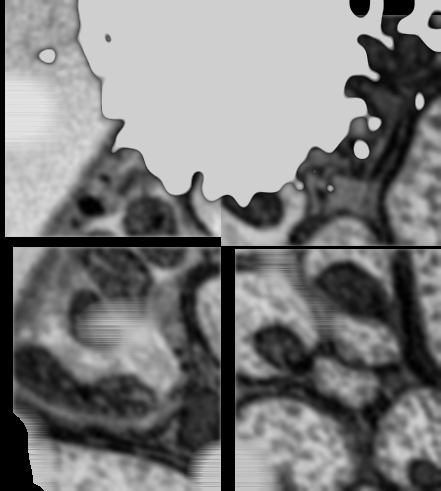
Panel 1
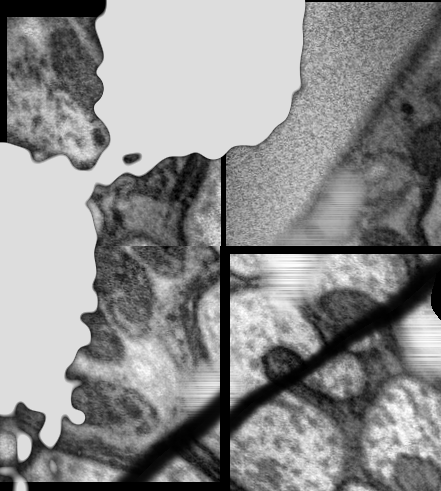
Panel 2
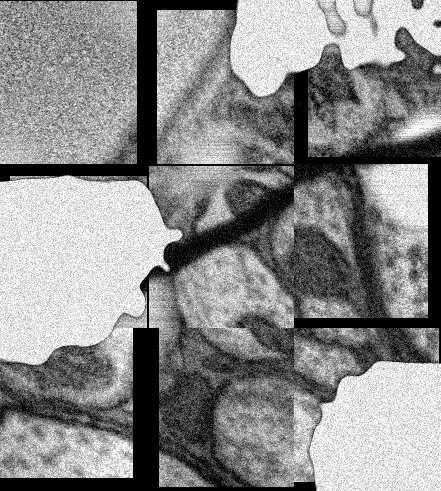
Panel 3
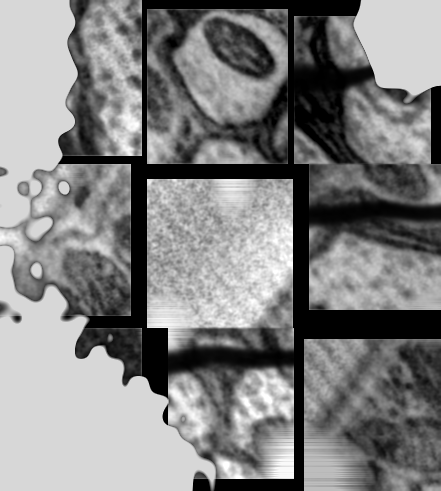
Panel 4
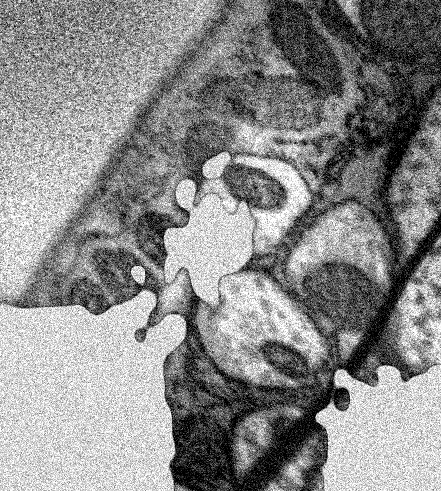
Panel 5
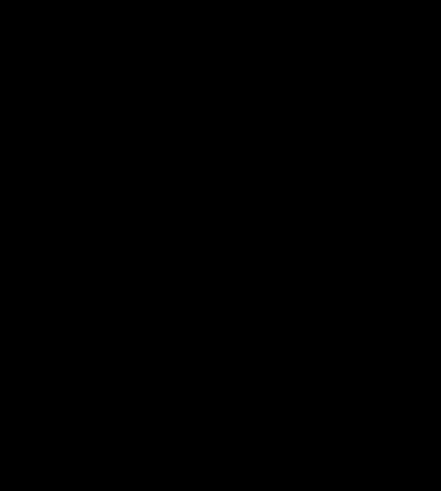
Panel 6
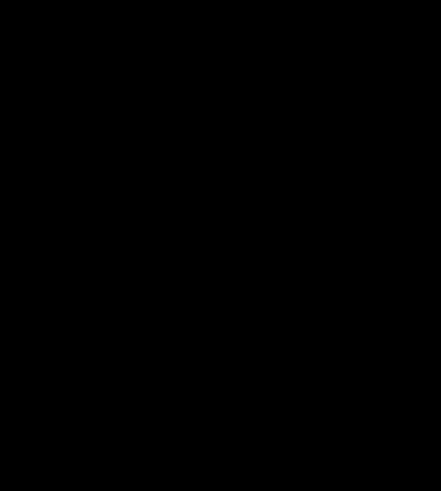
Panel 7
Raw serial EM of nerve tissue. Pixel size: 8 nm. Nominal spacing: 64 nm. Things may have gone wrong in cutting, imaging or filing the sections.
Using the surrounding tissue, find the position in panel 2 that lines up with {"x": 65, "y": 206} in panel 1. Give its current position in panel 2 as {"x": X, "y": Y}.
{"x": 293, "y": 228}

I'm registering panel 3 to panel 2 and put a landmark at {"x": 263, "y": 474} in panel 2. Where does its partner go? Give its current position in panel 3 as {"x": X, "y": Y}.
{"x": 271, "y": 469}

